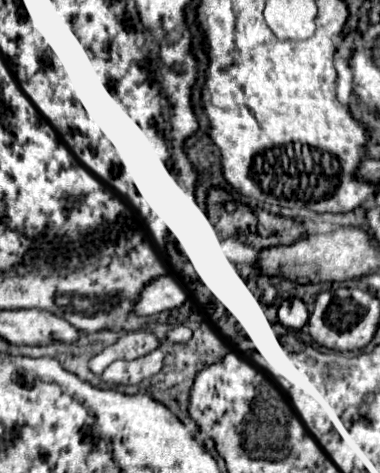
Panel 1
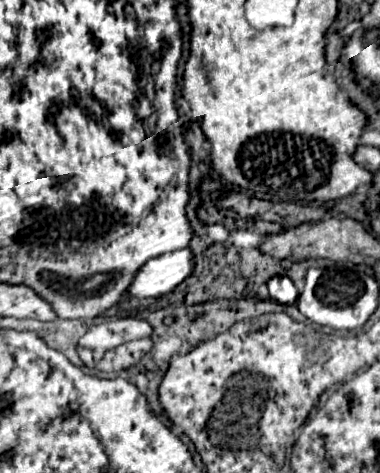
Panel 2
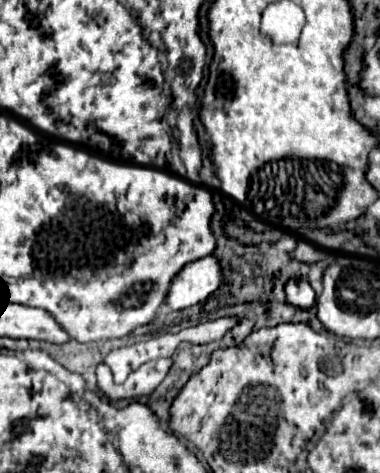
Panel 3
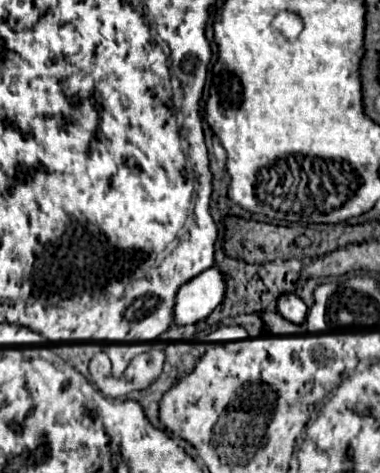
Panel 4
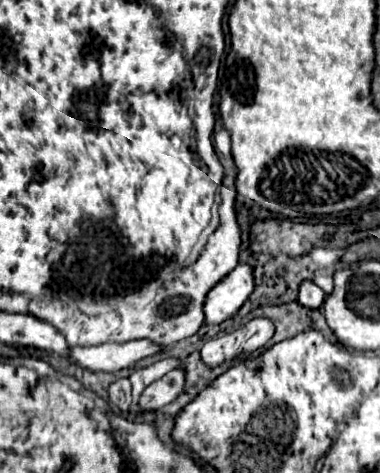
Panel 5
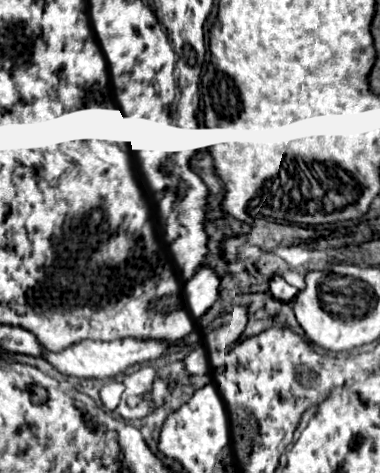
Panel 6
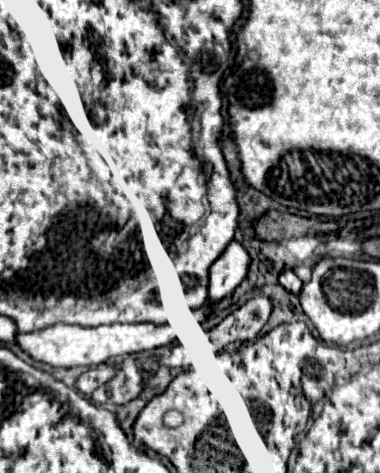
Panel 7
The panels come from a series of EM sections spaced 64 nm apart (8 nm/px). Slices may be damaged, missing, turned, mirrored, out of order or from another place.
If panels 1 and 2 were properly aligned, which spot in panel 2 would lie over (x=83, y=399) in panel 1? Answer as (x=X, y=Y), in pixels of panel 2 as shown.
(x=68, y=376)

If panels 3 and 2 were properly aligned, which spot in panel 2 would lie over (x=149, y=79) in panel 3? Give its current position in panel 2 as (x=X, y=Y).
(x=135, y=50)

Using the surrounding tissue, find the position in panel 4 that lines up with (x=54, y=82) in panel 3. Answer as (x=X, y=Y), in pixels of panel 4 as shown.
(x=63, y=69)

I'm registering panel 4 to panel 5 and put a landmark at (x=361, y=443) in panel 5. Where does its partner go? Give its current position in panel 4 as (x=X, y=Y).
(x=335, y=417)

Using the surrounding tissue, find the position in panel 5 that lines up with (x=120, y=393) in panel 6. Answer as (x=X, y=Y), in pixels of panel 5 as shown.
(x=129, y=389)

